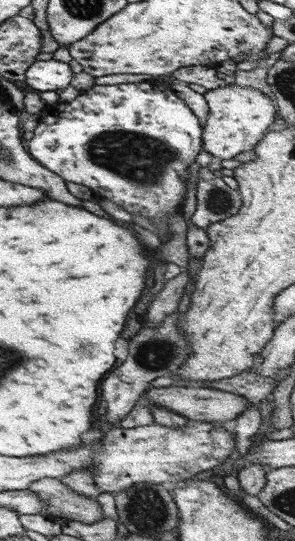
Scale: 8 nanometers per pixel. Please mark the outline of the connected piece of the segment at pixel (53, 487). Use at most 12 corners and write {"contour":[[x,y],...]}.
{"contour":[[42,477],[27,488],[60,525],[90,525],[104,517],[97,500],[59,479]]}

